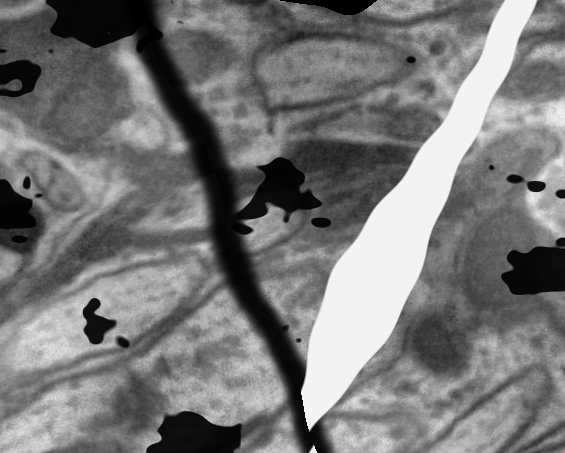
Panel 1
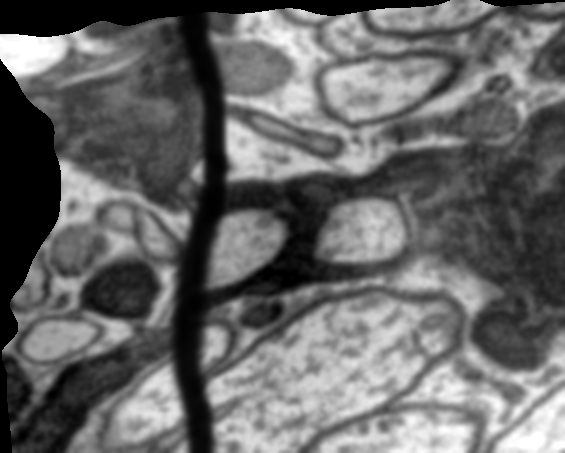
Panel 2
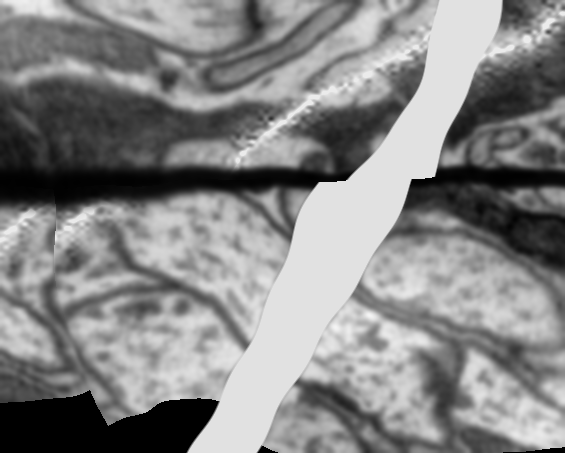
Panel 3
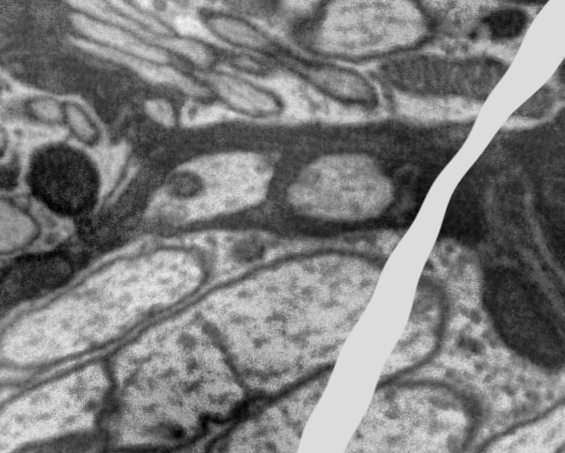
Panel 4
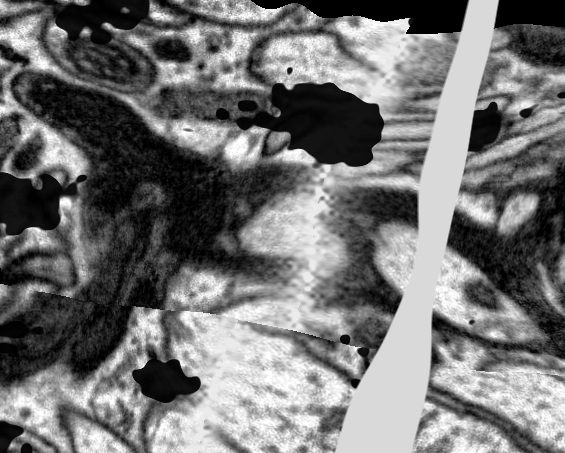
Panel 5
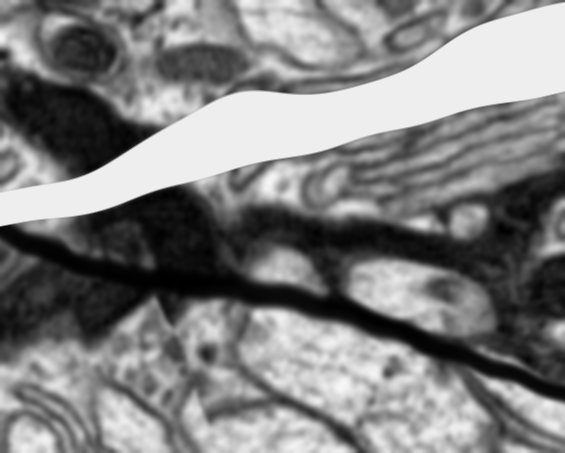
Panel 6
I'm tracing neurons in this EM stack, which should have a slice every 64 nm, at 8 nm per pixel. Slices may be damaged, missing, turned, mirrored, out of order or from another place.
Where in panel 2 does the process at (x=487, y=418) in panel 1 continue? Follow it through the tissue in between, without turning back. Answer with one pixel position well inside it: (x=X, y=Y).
(x=544, y=436)

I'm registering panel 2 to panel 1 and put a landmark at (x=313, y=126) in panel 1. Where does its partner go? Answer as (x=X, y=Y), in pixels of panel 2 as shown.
(x=398, y=136)

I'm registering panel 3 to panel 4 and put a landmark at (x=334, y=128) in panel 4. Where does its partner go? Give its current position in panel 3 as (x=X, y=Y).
(x=228, y=116)

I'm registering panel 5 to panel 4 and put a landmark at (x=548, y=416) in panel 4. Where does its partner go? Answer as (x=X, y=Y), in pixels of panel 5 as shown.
(x=81, y=413)

